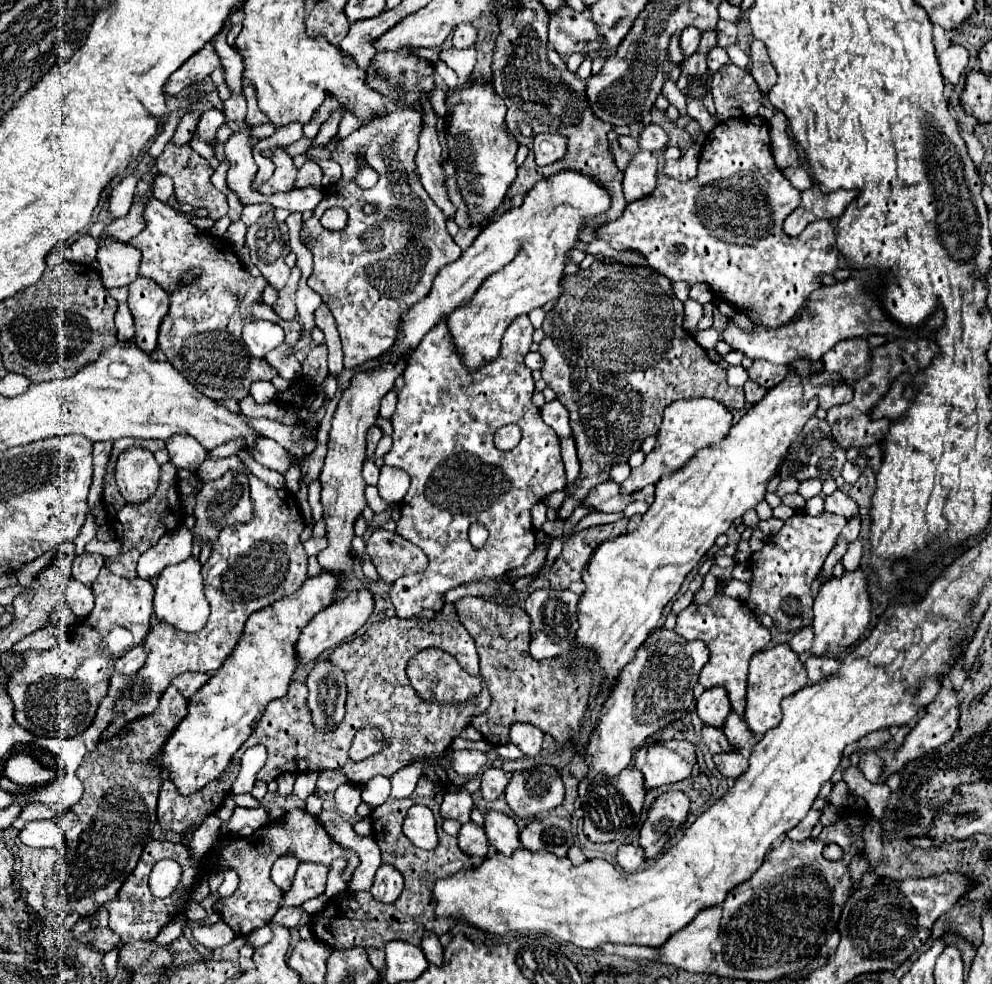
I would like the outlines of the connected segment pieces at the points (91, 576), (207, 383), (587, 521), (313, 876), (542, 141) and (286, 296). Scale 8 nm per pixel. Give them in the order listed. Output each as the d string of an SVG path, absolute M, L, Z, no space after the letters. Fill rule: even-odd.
M82 553L72 563L72 577L84 585L92 585L96 581L98 571L104 567L104 557L98 553Z
M152 199L146 205L144 211L146 229L130 239L130 245L140 247L142 251L142 263L140 263L140 275L154 279L160 287L166 287L166 291L172 291L170 299L170 311L162 319L160 335L158 335L158 347L152 353L152 359L158 361L170 361L202 395L210 399L244 399L250 391L250 383L258 379L272 379L278 371L268 365L264 359L256 359L248 355L248 349L242 341L242 327L248 323L250 309L248 305L256 305L262 297L262 291L268 287L268 281L258 275L252 277L244 265L240 263L238 255L234 253L234 247L230 241L210 233L200 231L194 225L190 225L184 217L176 215L174 209L166 203L160 203L158 199ZM190 267L200 267L202 273L192 283L180 283Z
M591 512L589 515L584 517L576 527L574 527L574 533L578 533L578 531L582 531L584 529L588 529L590 527L596 525L603 525L608 523L616 522L622 519L624 516L623 512L615 512L615 513L601 513L601 512Z
M300 863L294 883L290 891L284 893L280 907L302 905L308 899L322 895L324 887L326 887L326 867L320 863Z
M536 135L534 137L534 153L538 165L550 165L566 153L566 139L562 135Z
M292 267L292 275L286 283L286 287L278 293L278 301L272 305L272 309L284 319L284 321L292 321L296 317L296 303L294 303L294 295L298 289L298 281L300 281L302 273L298 267Z

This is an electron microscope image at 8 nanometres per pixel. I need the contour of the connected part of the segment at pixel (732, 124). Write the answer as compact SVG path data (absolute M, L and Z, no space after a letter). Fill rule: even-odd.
M744 115L720 121L706 135L696 179L690 179L688 183L678 183L672 181L668 175L658 173L656 189L644 199L630 203L620 219L602 225L598 229L598 237L608 241L614 249L640 251L652 269L672 281L688 281L690 285L708 283L718 299L732 303L738 311L746 313L760 327L784 327L798 315L808 295L822 285L822 277L838 271L840 251L836 247L834 227L828 219L810 223L797 237L784 235L782 223L800 201L798 189L794 189L790 181L776 169L778 167L774 165L770 153L768 123L762 117L752 117L748 119L748 123ZM770 175L778 175L778 181L784 183L770 185ZM678 243L686 247L684 255L676 253Z

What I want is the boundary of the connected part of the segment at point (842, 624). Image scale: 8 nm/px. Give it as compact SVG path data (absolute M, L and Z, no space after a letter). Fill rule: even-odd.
M858 567L856 571L844 571L840 577L830 577L818 597L814 599L814 633L816 633L816 641L812 647L812 655L822 655L826 649L830 649L830 653L836 657L844 647L850 647L868 627L870 623L870 615L872 615L872 601L868 595L868 581L866 575L862 571L862 567Z

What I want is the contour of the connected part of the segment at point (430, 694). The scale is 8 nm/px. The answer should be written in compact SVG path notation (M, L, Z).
M440 649L418 651L418 655L414 655L408 661L406 675L408 675L412 687L416 689L416 693L420 695L420 699L424 699L426 703L460 705L460 703L466 703L470 699L476 699L482 691L481 675L473 676L468 674L462 667L458 667L456 659L450 653L444 653Z

